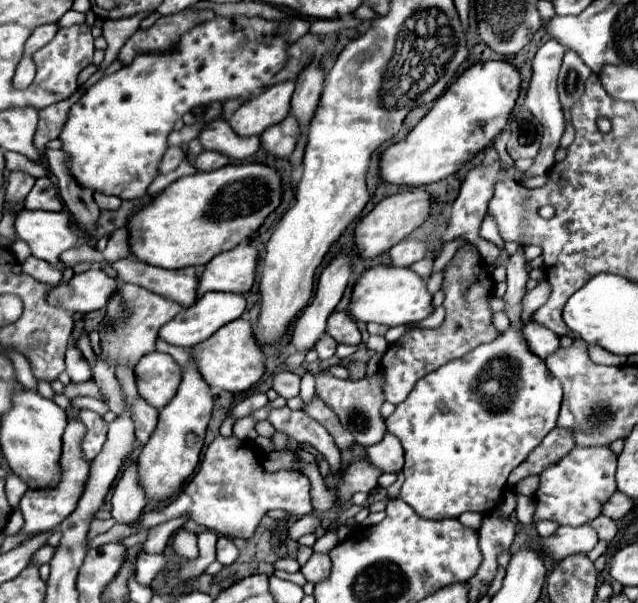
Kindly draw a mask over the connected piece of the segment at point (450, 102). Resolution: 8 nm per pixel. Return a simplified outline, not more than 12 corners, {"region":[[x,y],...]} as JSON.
{"region":[[468,67],[380,157],[400,187],[456,173],[506,125],[520,73]]}

